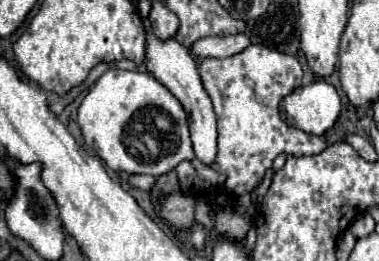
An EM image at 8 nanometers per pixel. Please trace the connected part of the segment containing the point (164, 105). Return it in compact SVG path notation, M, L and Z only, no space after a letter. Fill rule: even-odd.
M110 68L98 78L98 82L90 88L86 98L82 100L76 121L82 130L86 144L114 172L150 174L158 178L174 170L182 160L194 160L194 150L192 150L190 132L188 132L188 116L182 104L178 102L178 98L164 84L160 84L150 72L128 72L120 68ZM162 120L166 122L164 128L160 128Z

